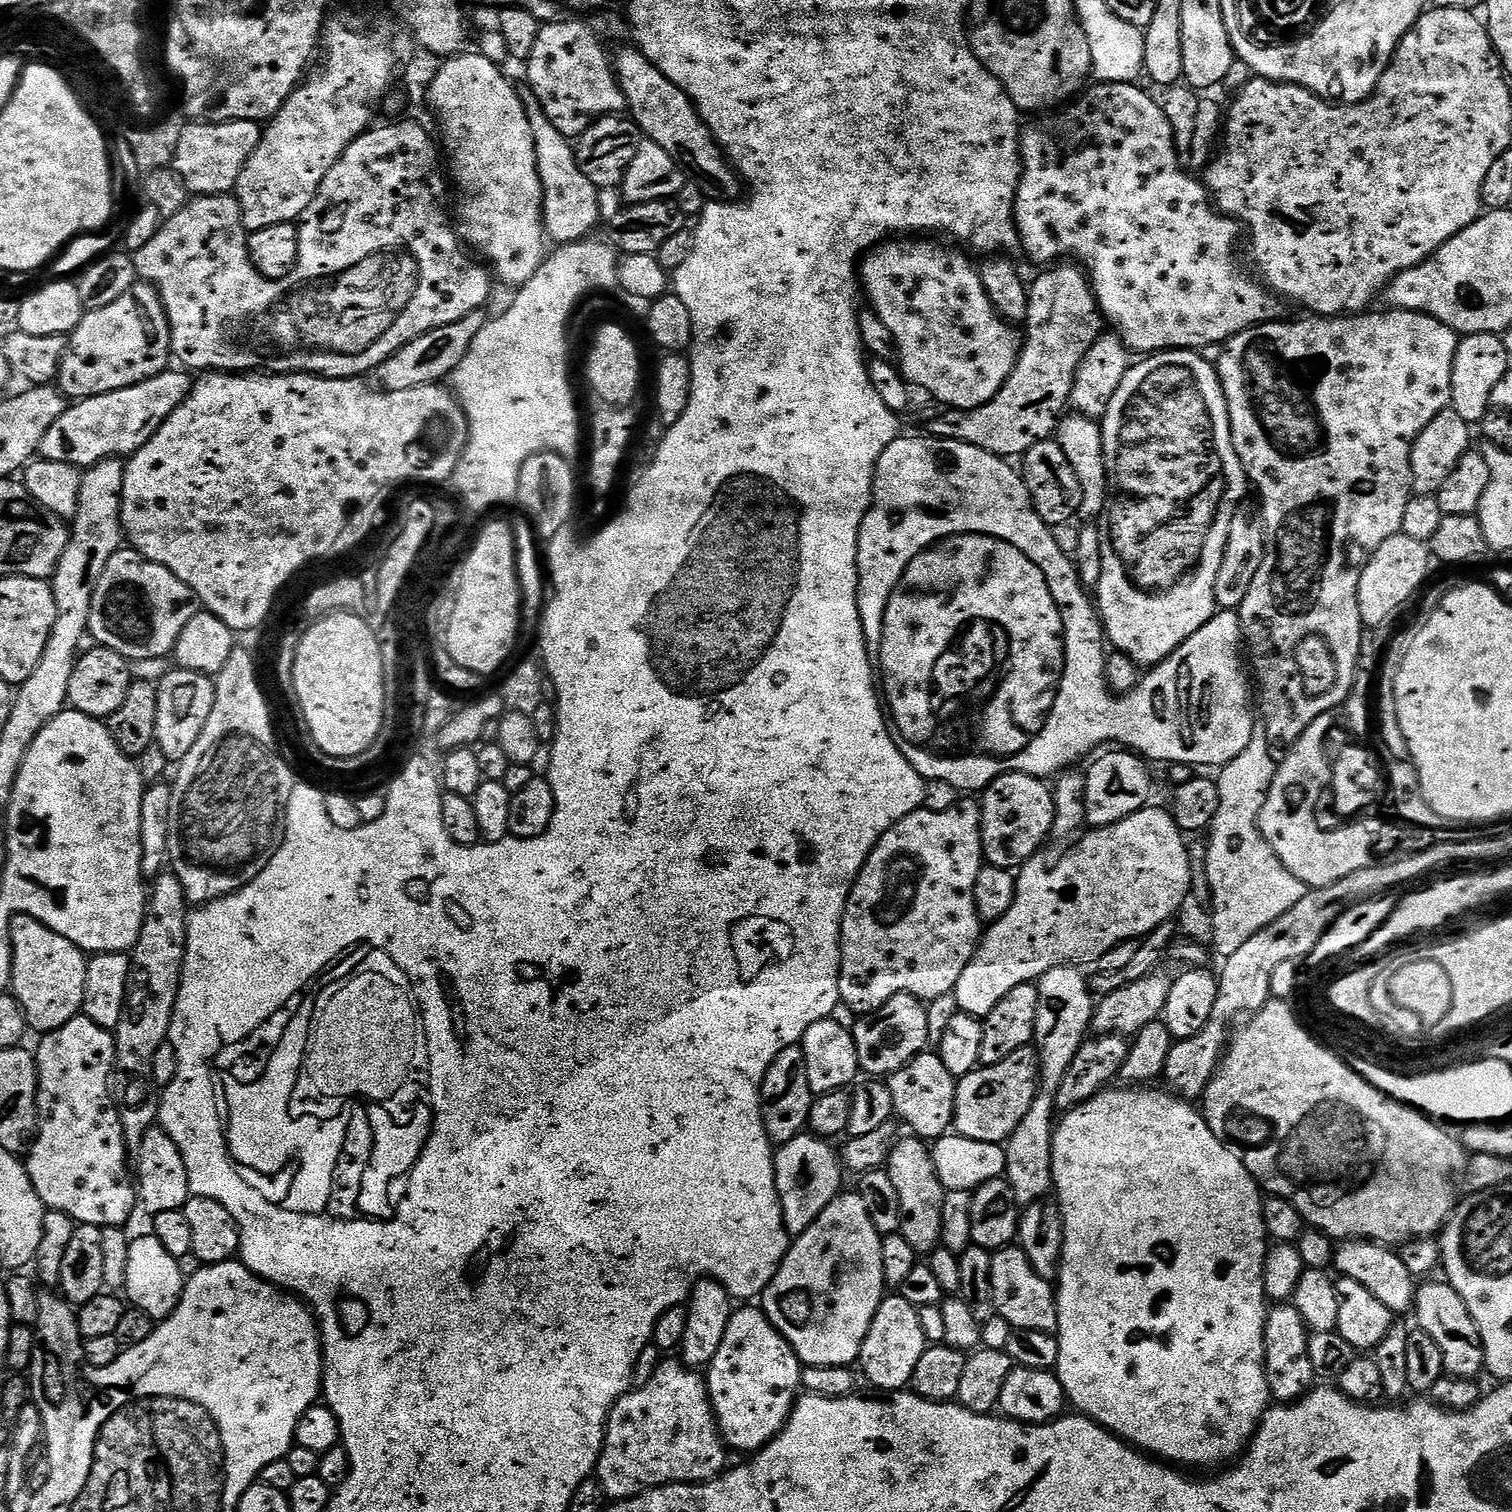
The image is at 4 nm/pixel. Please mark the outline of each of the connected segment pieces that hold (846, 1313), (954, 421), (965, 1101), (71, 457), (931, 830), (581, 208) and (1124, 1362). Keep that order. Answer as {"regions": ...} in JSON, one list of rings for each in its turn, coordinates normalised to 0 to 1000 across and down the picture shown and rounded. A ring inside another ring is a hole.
{"regions":[[[[565,788],[560,788],[552,792],[540,808],[523,821],[519,834],[504,858],[504,866],[521,886],[532,903],[560,905],[565,903],[569,899],[570,888],[573,888],[575,874],[578,874],[578,869],[581,869],[581,864],[586,856],[582,814],[575,806],[575,800],[573,800],[573,795],[570,795]]],[[[698,173],[695,176],[691,177],[690,180],[685,186],[682,186],[680,192],[680,204],[679,205],[679,210],[676,215],[676,229],[675,231],[675,235],[672,238],[671,245],[668,247],[668,250],[665,250],[665,253],[660,258],[660,261],[657,261],[657,263],[655,263],[655,266],[652,266],[649,269],[646,270],[631,270],[625,272],[625,275],[622,275],[616,280],[615,284],[617,289],[622,291],[630,291],[631,292],[636,292],[637,294],[641,294],[642,295],[647,295],[647,298],[652,298],[655,300],[662,303],[672,303],[677,302],[685,293],[688,293],[690,291],[694,290],[699,285],[699,281],[701,280],[702,276],[704,274],[705,271],[707,269],[709,263],[709,256],[712,252],[712,248],[713,245],[716,242],[716,239],[718,237],[718,234],[724,229],[725,226],[728,224],[729,222],[729,210],[728,208],[728,204],[725,201],[725,196],[722,194],[722,187],[720,184],[720,181],[714,174],[712,173]]],[[[685,692],[671,694],[668,700],[663,700],[659,704],[646,706],[644,709],[632,715],[631,739],[630,746],[632,751],[644,753],[644,755],[655,755],[663,757],[673,747],[676,739],[685,726],[688,718],[688,699]]],[[[109,245],[97,253],[48,267],[41,276],[30,284],[26,301],[30,304],[44,306],[54,311],[68,304],[87,302],[102,290],[107,279],[110,279],[110,276],[112,276],[114,272],[126,261],[128,249],[124,249],[126,248],[122,245],[114,245]]],[[[638,528],[635,531],[628,533],[628,536],[620,536],[616,537],[609,534],[608,537],[603,537],[599,541],[597,541],[575,562],[567,581],[561,592],[558,606],[556,610],[556,649],[554,655],[556,655],[556,663],[560,667],[566,669],[567,673],[575,671],[581,668],[591,657],[602,657],[606,659],[608,661],[612,663],[621,663],[624,658],[632,657],[634,647],[636,647],[636,642],[644,634],[646,626],[648,625],[649,618],[649,609],[646,597],[644,597],[644,583],[647,583],[647,578],[651,573],[651,560],[649,560],[649,552],[648,551],[648,532],[645,528]]],[[[351,58],[343,59],[344,67],[349,73],[349,80],[353,91],[354,106],[356,107],[356,119],[360,124],[359,143],[360,155],[368,161],[378,161],[388,158],[396,148],[398,138],[397,126],[393,123],[382,109],[380,97],[361,77],[358,68]]],[[[772,721],[735,722],[728,722],[718,729],[703,736],[696,749],[696,785],[701,808],[704,810],[698,852],[698,881],[701,895],[697,907],[702,914],[706,928],[708,931],[710,929],[712,931],[710,932],[714,936],[728,942],[755,960],[784,972],[812,969],[827,955],[828,949],[833,943],[833,938],[840,931],[836,908],[836,880],[840,864],[840,860],[836,856],[836,835],[840,825],[840,818],[836,810],[837,792],[833,784],[824,774],[822,767],[804,752],[803,747],[800,747],[796,741],[796,735],[790,729]]]]}

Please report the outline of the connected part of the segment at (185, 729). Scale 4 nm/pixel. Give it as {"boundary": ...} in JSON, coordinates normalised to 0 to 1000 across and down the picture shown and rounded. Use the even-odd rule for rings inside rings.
{"boundary":[[[116,442],[106,450],[104,460],[104,472],[102,492],[107,496],[107,499],[110,499],[112,504],[118,504],[121,500],[126,499],[128,491],[131,491],[136,480],[136,475],[139,475],[139,470],[142,470],[143,453],[140,447]]]}

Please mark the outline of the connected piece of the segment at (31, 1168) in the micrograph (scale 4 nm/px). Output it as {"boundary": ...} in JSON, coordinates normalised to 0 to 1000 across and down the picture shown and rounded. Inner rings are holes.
{"boundary":[[[54,671],[50,672],[44,679],[38,681],[27,685],[26,694],[23,694],[24,710],[25,710],[25,724],[24,724],[24,753],[21,759],[17,763],[17,772],[20,776],[20,782],[22,782],[22,787],[25,792],[28,792],[30,800],[35,802],[40,802],[46,804],[51,810],[64,810],[67,812],[78,812],[84,810],[87,801],[91,799],[91,788],[89,785],[88,778],[86,777],[86,763],[84,757],[82,756],[82,748],[79,741],[79,733],[78,732],[75,723],[73,722],[73,715],[75,712],[75,704],[77,702],[77,688],[75,683],[71,680],[60,676],[58,672]]]}

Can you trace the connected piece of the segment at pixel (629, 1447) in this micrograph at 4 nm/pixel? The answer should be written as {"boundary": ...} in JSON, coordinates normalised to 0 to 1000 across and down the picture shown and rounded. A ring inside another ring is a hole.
{"boundary":[[[439,898],[424,918],[419,917],[413,923],[410,923],[402,936],[402,945],[393,976],[403,993],[416,992],[439,981],[465,981],[467,979],[473,979],[482,968],[482,961],[468,923],[468,912],[461,905],[444,899],[447,898]]]}

